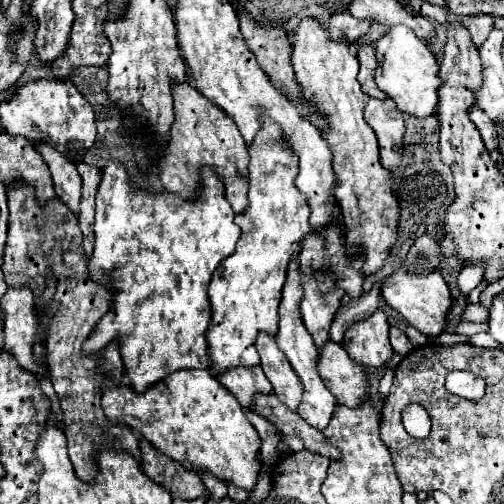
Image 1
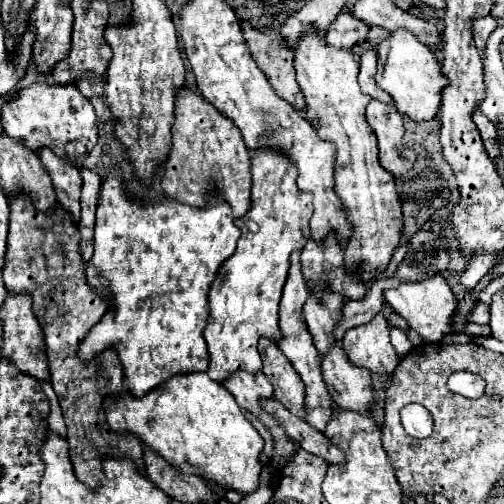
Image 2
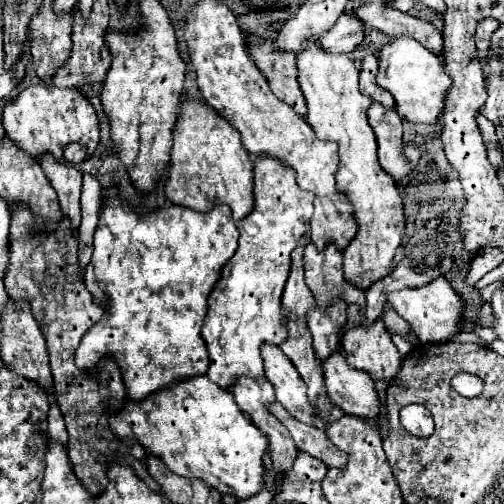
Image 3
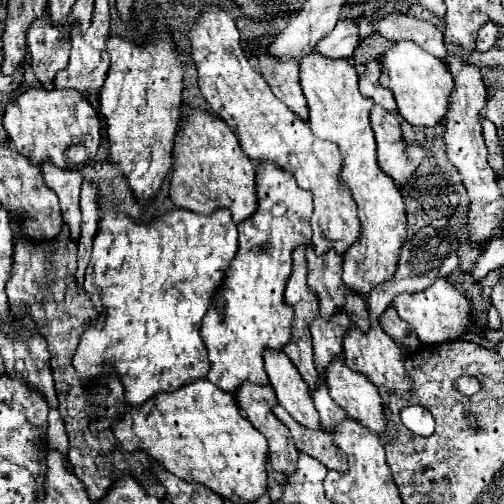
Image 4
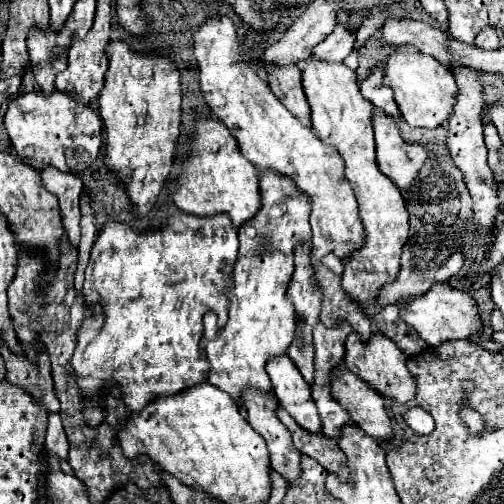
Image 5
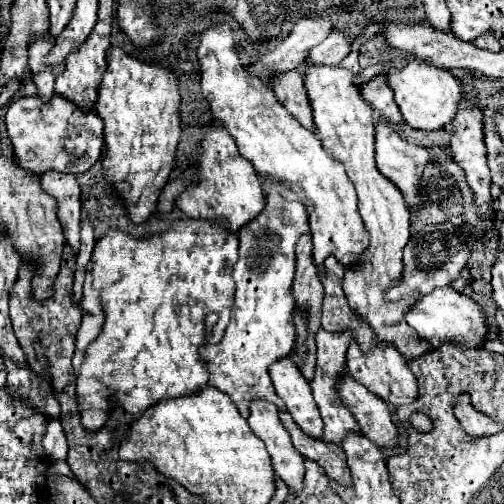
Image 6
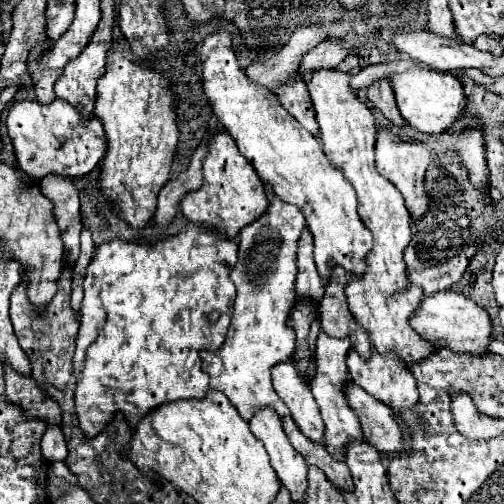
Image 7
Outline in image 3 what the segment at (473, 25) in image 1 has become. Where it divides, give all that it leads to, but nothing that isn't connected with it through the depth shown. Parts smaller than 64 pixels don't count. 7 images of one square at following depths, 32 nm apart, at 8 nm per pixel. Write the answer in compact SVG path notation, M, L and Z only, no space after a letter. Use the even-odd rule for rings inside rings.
M488 18L488 20L484 20L484 22L478 24L478 30L476 30L476 48L478 48L478 52L484 54L484 52L488 50L490 38L492 38L492 34L496 32L498 26L500 26L500 24L496 24L494 18Z

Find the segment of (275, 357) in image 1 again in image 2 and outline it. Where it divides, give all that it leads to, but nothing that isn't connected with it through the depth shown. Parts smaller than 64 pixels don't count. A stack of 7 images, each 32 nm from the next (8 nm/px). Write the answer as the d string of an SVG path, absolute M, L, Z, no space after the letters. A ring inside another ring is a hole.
M262 338L258 350L264 362L262 372L274 386L274 398L282 402L294 416L304 420L304 382L300 380L298 372L272 340Z

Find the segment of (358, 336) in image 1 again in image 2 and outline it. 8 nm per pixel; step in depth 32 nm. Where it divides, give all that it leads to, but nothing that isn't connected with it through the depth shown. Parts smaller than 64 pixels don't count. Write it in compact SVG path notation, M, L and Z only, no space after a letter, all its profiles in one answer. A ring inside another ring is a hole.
M382 314L370 324L348 330L342 338L342 348L348 352L352 364L368 368L380 376L392 376L400 364L400 356L390 344L390 330Z

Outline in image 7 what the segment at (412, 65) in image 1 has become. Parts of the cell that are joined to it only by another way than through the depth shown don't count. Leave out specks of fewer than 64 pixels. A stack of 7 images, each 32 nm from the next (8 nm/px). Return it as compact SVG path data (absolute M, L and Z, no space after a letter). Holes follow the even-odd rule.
M410 68L404 74L394 74L390 78L390 84L394 88L402 118L412 128L416 128L418 132L424 132L424 134L448 132L450 126L458 120L462 106L466 102L466 94L464 94L464 86L462 86L460 78L456 78L450 72L428 72L428 70Z

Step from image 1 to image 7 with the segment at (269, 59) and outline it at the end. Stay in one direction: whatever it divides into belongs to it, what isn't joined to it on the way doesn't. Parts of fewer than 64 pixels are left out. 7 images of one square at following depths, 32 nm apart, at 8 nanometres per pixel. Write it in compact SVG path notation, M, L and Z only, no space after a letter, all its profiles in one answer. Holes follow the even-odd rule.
M292 76L284 86L278 88L278 98L280 98L280 104L314 136L318 136L318 124L316 124L316 112L312 108L312 100L308 96L308 88L306 84Z

